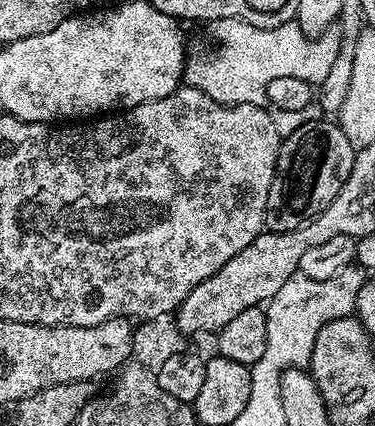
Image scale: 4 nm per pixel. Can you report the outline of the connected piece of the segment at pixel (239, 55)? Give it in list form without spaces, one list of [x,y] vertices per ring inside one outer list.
[[[221,18],[211,24],[211,35],[215,43],[215,51],[208,58],[205,55],[190,56],[185,62],[182,75],[184,84],[207,93],[212,100],[225,106],[266,104],[265,87],[278,77],[296,77],[313,84],[313,67],[317,67],[317,75],[321,75],[321,45],[314,38],[306,36],[296,20],[290,19],[273,28],[253,26],[249,22],[237,18]]]

